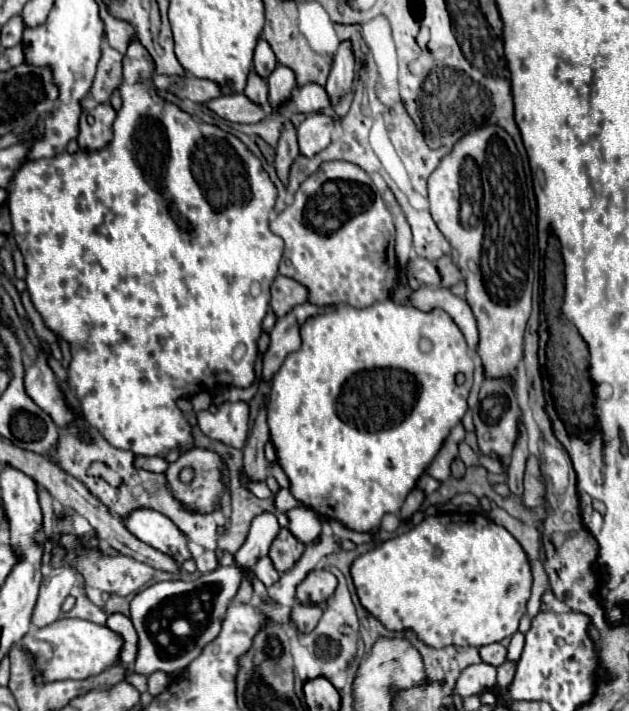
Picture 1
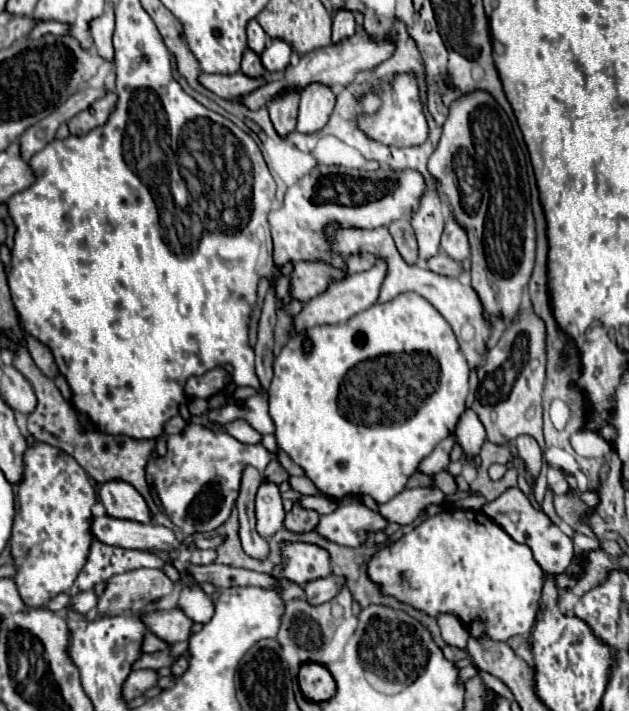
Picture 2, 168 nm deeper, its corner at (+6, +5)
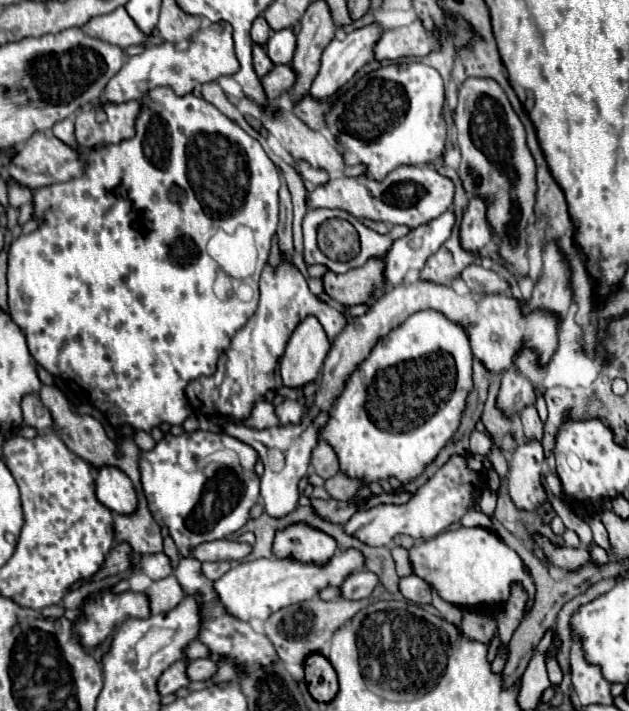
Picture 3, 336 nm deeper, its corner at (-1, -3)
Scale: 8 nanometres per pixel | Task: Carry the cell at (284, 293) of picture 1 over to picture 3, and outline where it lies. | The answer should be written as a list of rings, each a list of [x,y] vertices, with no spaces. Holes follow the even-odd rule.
[[[370,259],[362,267],[350,269],[344,275],[326,271],[322,275],[324,293],[344,307],[366,303],[370,301],[372,291],[382,285],[382,269],[382,259]]]

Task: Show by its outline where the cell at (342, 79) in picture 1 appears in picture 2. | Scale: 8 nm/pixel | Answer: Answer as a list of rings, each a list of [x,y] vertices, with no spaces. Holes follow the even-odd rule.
[[[339,9],[333,15],[333,39],[343,39],[343,35],[355,33],[355,17],[349,9]]]

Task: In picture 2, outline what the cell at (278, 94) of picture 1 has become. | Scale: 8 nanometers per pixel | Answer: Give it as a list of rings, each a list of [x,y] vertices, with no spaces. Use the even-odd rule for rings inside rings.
[[[271,39],[265,51],[261,53],[261,61],[269,73],[281,73],[289,65],[291,45],[283,39]]]

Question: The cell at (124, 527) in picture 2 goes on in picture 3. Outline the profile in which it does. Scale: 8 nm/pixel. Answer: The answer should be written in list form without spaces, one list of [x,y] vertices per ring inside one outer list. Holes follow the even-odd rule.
[[[220,539],[210,543],[200,543],[190,549],[190,557],[198,561],[238,561],[250,553],[248,543],[238,543],[232,539]]]

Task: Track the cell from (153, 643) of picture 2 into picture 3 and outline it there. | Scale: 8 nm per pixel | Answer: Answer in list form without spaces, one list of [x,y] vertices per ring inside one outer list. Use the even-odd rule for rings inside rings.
[[[194,639],[192,643],[188,643],[184,647],[184,657],[186,659],[198,659],[198,657],[208,657],[208,655],[210,655],[208,647],[204,643],[200,643],[198,639]]]

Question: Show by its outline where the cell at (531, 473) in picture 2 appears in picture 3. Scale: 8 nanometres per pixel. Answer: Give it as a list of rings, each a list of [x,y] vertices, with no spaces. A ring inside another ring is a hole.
[[[526,407],[522,411],[522,427],[528,441],[542,441],[542,421],[536,413],[536,407]]]

